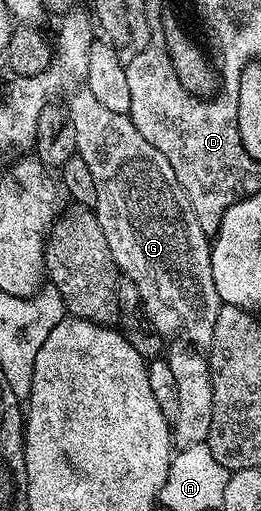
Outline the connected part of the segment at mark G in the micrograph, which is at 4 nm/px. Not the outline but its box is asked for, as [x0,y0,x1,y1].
[67,86,222,346]

